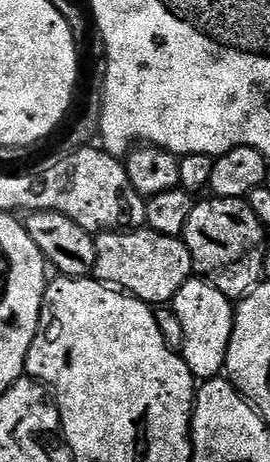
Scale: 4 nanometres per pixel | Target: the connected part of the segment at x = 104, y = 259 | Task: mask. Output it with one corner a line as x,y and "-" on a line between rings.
148,227
96,234
95,267
92,276
110,287
116,287
128,293
130,297
138,297
150,307
168,306
173,296
179,291
179,287
183,287
183,283
187,283
194,273
191,251
185,246
180,236
160,234
159,231

